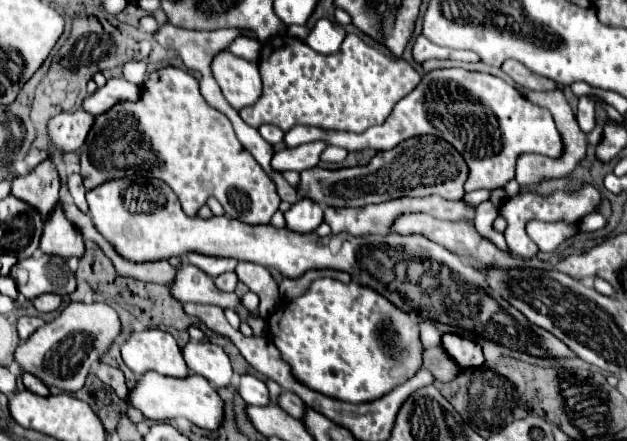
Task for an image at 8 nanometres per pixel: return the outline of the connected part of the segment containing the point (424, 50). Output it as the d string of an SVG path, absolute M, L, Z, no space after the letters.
M420 35L412 47L412 57L416 63L424 63L428 59L458 59L458 61L470 61L476 63L478 55L472 51L454 51L440 45L434 45L424 35Z

